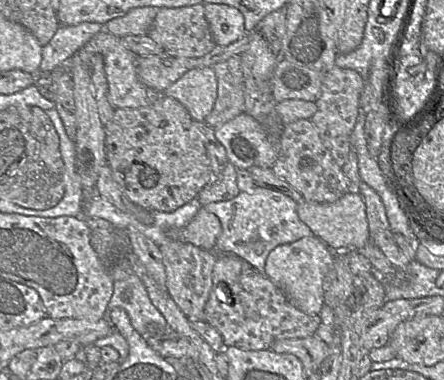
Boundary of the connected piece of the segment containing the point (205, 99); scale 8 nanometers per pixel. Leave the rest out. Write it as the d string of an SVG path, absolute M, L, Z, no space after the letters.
M212 67L194 68L165 90L180 101L197 122L204 121L217 98L218 82Z

